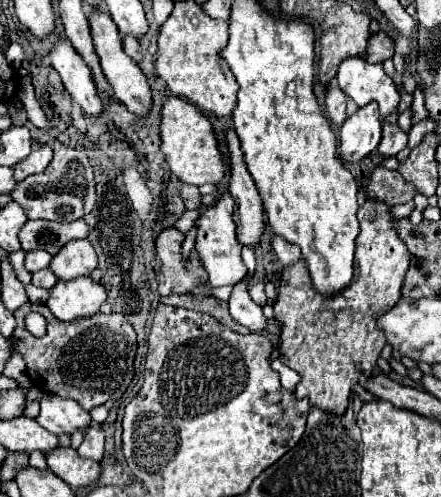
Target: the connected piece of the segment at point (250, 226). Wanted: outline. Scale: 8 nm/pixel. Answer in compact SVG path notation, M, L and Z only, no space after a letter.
M232 128L226 130L228 138L228 150L230 150L230 164L232 164L232 178L230 178L230 194L236 200L236 210L234 210L234 220L236 220L236 232L238 232L238 242L242 246L254 248L262 234L264 234L264 204L260 198L260 192L246 168L242 150L240 150L240 140Z

